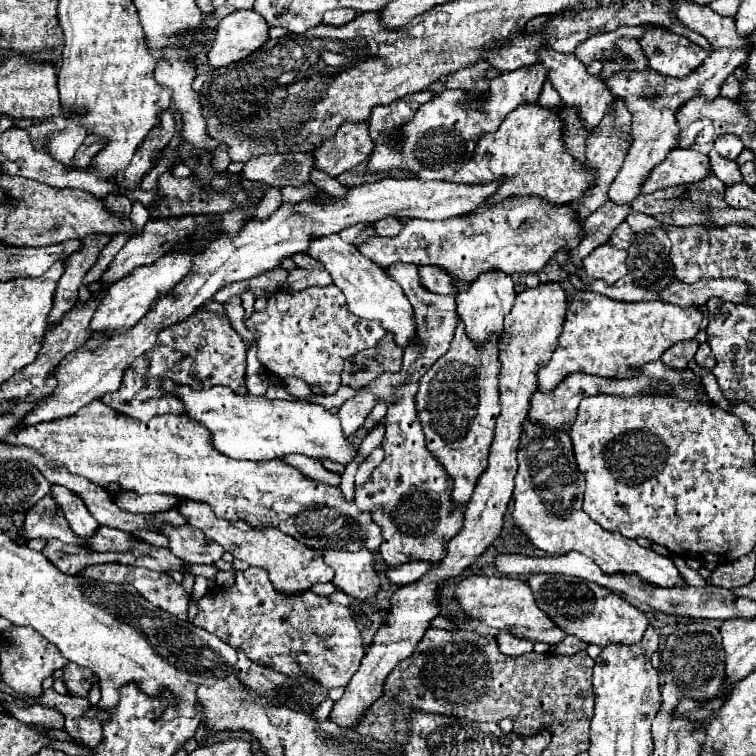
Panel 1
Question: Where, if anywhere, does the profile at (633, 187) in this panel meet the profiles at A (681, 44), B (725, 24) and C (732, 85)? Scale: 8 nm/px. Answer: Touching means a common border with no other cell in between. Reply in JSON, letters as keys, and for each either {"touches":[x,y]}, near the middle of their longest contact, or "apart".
{"A":{"touches":[680,77]},"B":{"touches":[731,48]},"C":{"touches":[724,81]}}

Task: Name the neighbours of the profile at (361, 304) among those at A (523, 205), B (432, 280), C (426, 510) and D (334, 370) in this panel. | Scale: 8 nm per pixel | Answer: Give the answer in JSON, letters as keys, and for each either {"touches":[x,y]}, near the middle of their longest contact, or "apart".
{"A":{"touches":[370,259]},"B":"apart","C":{"touches":[408,302]},"D":{"touches":[355,314]}}

